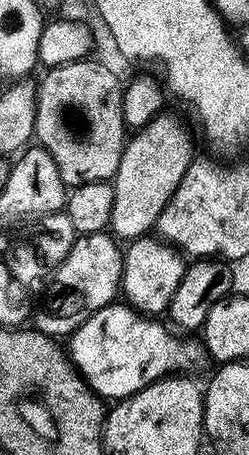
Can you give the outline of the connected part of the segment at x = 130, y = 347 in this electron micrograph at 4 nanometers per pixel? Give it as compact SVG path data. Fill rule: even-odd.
M113 301L94 312L70 336L66 350L89 387L105 401L128 399L164 376L195 373L209 366L208 351L199 338L185 337L160 322L159 318L141 315L127 302Z

